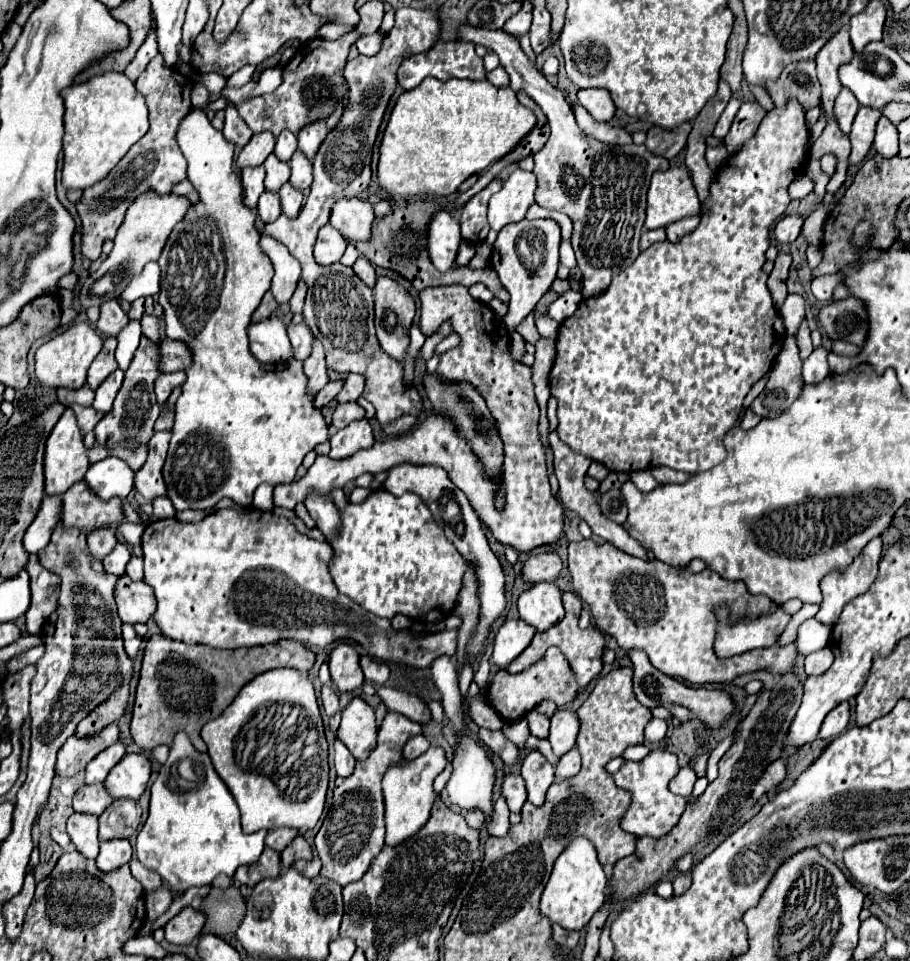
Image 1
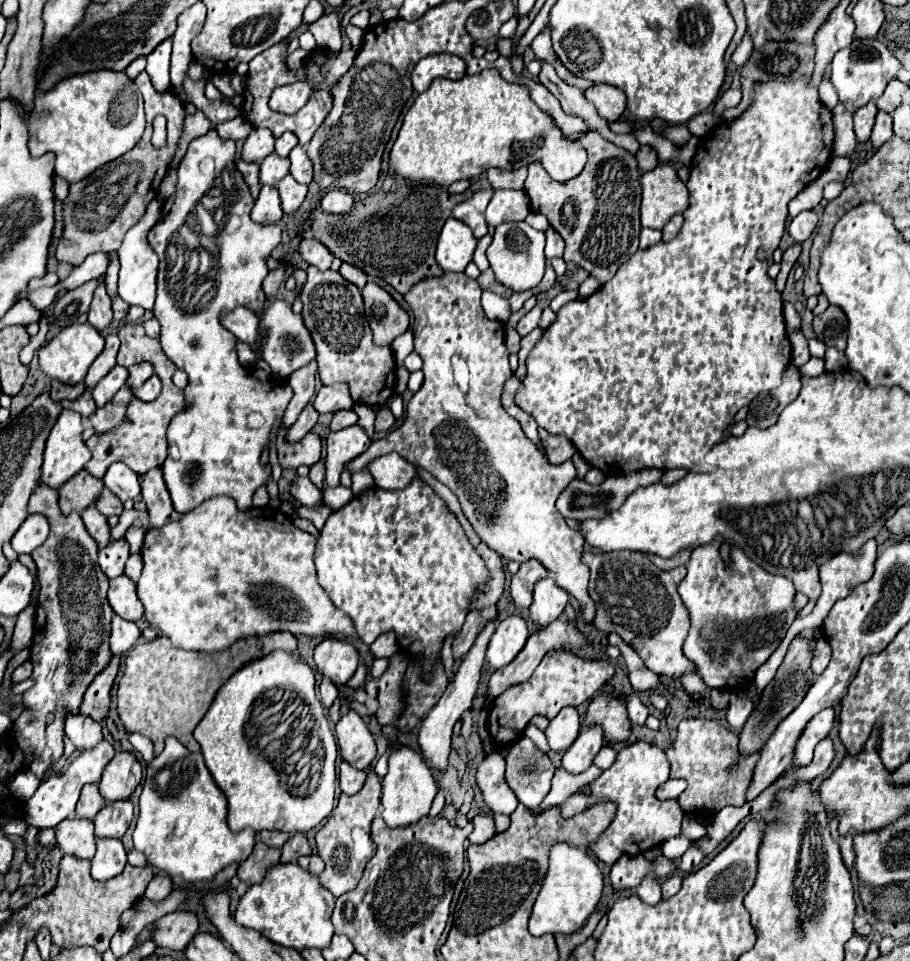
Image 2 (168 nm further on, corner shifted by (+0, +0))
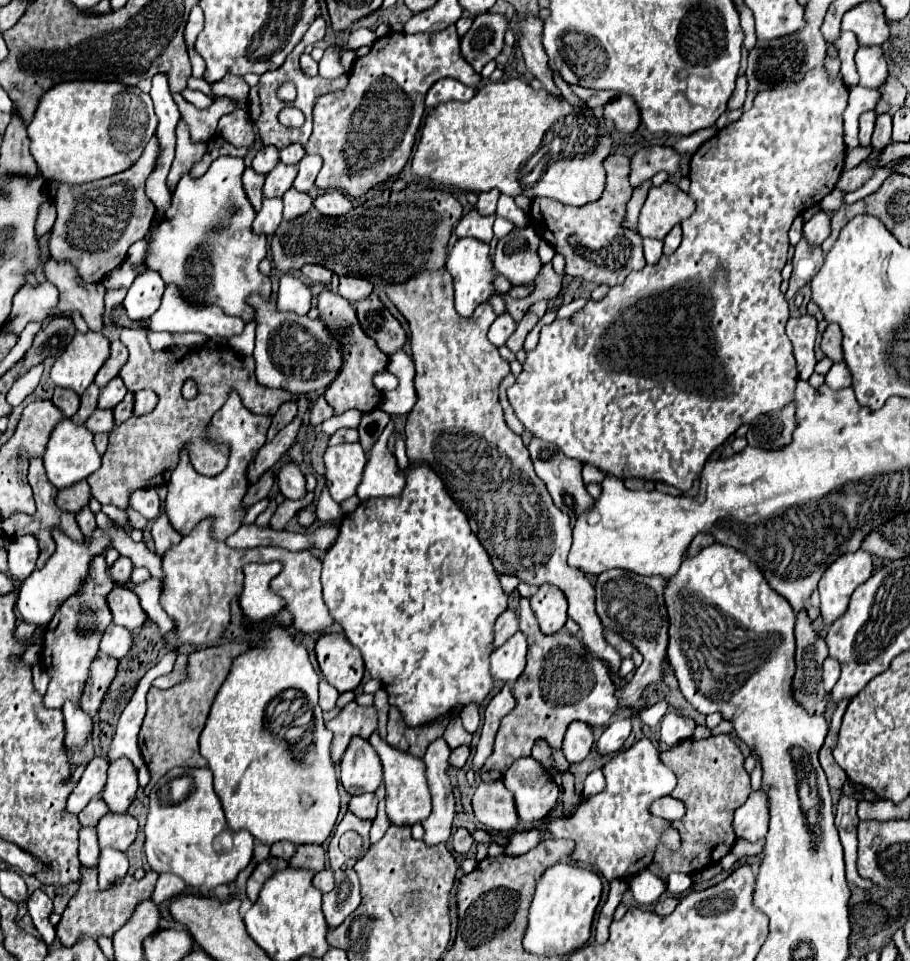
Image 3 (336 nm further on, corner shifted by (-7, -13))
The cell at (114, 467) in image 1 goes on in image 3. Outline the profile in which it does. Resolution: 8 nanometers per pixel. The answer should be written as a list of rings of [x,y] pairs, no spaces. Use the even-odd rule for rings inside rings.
[[[141,488],[141,490],[133,492],[131,500],[129,500],[129,506],[149,520],[155,520],[161,512],[161,500],[159,500],[155,488],[145,488],[145,490]]]

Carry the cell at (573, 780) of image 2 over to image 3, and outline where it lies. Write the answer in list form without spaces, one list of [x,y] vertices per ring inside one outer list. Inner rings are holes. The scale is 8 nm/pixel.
[[[523,830],[523,832],[515,832],[509,846],[505,848],[505,854],[509,856],[521,856],[525,852],[529,852],[533,846],[539,844],[539,830]]]

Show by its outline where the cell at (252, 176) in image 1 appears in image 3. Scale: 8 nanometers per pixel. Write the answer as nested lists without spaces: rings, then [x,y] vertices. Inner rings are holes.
[[[245,168],[241,180],[243,180],[243,190],[245,190],[251,206],[259,212],[261,210],[261,200],[263,200],[263,182],[265,182],[265,176],[257,174],[253,168]]]

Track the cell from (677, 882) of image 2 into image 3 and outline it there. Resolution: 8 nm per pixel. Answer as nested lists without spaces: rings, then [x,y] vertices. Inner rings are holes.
[[[667,896],[667,898],[663,898],[663,900],[659,900],[659,902],[655,904],[653,912],[655,912],[655,914],[659,914],[659,916],[669,916],[669,914],[675,910],[677,902],[679,902],[677,898],[673,898],[673,896]]]

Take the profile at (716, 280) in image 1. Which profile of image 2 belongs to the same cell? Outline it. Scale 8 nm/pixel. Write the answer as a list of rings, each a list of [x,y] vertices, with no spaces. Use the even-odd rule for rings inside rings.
[[[804,79],[792,83],[768,81],[754,87],[752,105],[734,121],[722,123],[704,135],[698,143],[698,153],[692,161],[690,179],[686,183],[690,191],[690,205],[684,211],[684,225],[678,237],[670,243],[658,243],[646,251],[636,251],[618,273],[606,281],[594,295],[586,299],[574,299],[556,313],[556,321],[544,331],[542,339],[536,343],[532,353],[526,359],[528,375],[522,381],[522,389],[516,395],[516,403],[536,417],[538,425],[550,433],[560,433],[568,437],[578,453],[604,475],[632,473],[640,469],[686,469],[686,471],[710,471],[704,457],[706,453],[720,443],[724,431],[732,425],[738,409],[748,405],[760,391],[770,391],[782,383],[782,371],[790,363],[790,341],[782,317],[782,297],[774,287],[774,281],[768,277],[768,267],[772,265],[772,253],[778,247],[784,223],[788,217],[788,203],[792,197],[814,181],[828,165],[832,157],[832,115],[820,103],[818,91],[808,85]]]

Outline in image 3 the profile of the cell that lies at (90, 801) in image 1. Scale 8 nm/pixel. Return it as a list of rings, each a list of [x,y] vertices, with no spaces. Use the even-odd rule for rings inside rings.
[[[97,796],[79,812],[79,822],[81,826],[95,826],[107,812],[109,812],[107,804]]]

